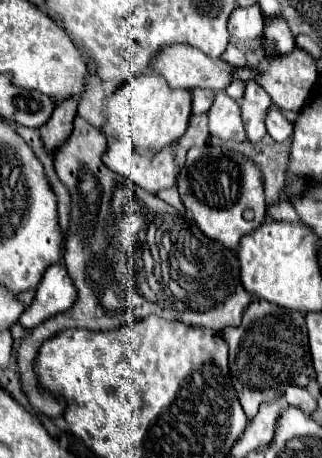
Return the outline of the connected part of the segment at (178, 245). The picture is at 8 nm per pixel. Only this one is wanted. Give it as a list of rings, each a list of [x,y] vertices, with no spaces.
[[[76,117],[72,135],[54,153],[56,173],[72,195],[64,265],[78,289],[78,303],[74,303],[66,315],[50,317],[34,327],[18,349],[22,391],[32,409],[50,419],[64,413],[64,403],[40,395],[32,373],[36,353],[46,339],[64,329],[118,329],[120,325],[146,319],[148,315],[220,331],[228,325],[236,327],[242,319],[242,311],[252,301],[238,279],[236,251],[208,239],[190,217],[178,213],[160,197],[108,171],[100,159],[104,149],[104,133],[86,119]]]

